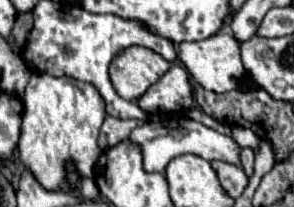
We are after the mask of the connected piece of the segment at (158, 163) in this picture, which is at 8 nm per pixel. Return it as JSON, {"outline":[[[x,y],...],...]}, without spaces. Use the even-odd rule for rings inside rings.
{"outline":[[[173,117],[173,119],[159,119],[159,121],[147,121],[139,127],[135,127],[131,131],[129,137],[135,145],[141,147],[143,153],[143,169],[147,173],[163,173],[167,163],[173,157],[185,155],[185,153],[193,153],[197,157],[203,157],[207,161],[219,159],[219,161],[227,161],[227,163],[235,163],[239,165],[239,145],[227,137],[217,133],[215,129],[205,127],[203,123],[197,123],[193,119],[185,119],[185,117]]]}

